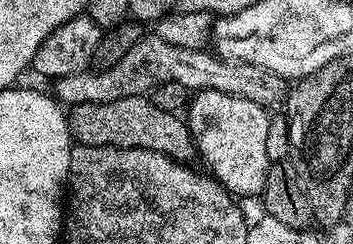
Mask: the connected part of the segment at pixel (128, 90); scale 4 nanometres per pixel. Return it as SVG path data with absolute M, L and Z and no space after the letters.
M143 36L137 41L135 48L131 48L131 52L127 52L127 56L123 56L123 60L119 60L114 66L56 79L55 94L66 107L72 108L83 102L110 102L123 96L148 95L159 84L168 82L183 84L183 88L190 92L227 92L231 96L258 102L266 108L272 107L272 102L277 102L280 98L282 101L287 90L286 79L270 70L264 70L262 66L223 58L208 49L175 48L175 44L167 44L167 40L159 40L156 36Z

